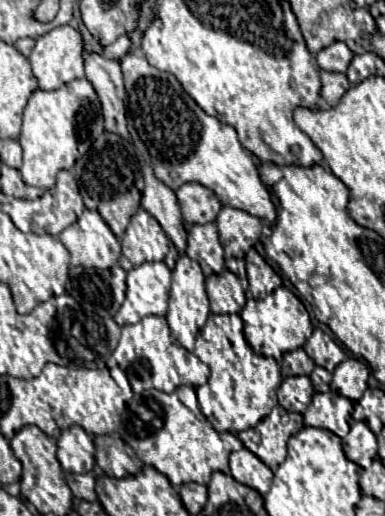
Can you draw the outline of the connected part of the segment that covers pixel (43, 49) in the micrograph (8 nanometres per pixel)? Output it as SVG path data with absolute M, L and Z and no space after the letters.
M70 25L64 27L56 27L50 33L38 37L32 55L28 57L32 71L38 79L38 87L44 91L50 89L58 89L66 83L70 83L72 79L80 79L84 77L84 43L82 43L82 35L72 29Z

